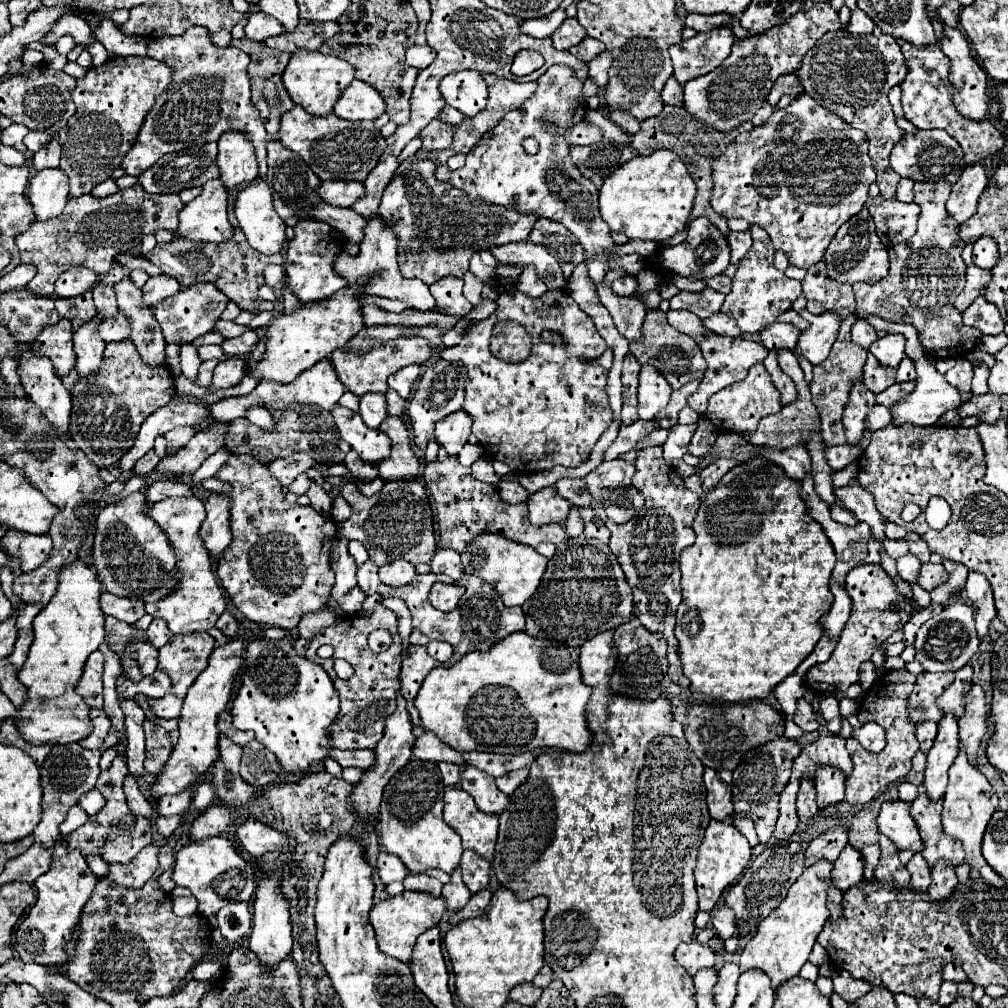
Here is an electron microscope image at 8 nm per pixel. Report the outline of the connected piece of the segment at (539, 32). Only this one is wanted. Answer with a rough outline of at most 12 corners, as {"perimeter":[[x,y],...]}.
{"perimeter":[[564,9],[540,19],[520,21],[520,31],[550,37],[566,19]]}

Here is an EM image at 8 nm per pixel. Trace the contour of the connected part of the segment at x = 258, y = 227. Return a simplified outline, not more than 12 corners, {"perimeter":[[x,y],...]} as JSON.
{"perimeter":[[266,182],[237,194],[234,211],[248,243],[278,253],[286,225]]}

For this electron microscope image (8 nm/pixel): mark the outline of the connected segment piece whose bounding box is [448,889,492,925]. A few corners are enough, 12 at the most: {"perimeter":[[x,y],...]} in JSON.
{"perimeter":[[488,889],[474,893],[462,911],[450,915],[450,925],[478,917],[488,907]]}

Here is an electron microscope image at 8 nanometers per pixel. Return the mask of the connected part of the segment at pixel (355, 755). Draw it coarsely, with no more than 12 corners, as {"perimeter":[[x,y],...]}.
{"perimeter":[[332,749],[342,767],[370,769],[376,761],[374,751]]}

